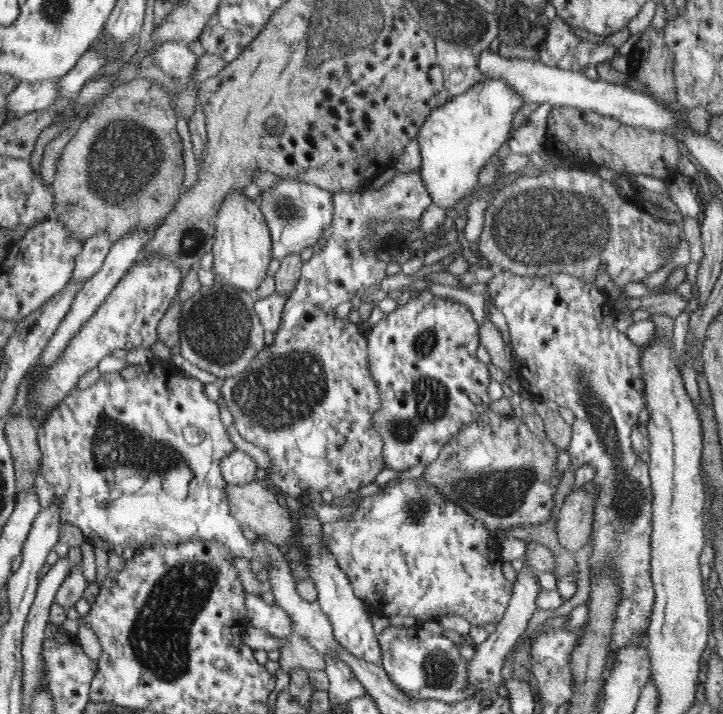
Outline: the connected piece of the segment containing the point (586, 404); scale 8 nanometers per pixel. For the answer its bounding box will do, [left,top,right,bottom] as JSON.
[487,269,655,649]

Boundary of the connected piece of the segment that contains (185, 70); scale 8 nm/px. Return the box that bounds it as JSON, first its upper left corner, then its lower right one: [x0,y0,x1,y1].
[154,41,198,79]

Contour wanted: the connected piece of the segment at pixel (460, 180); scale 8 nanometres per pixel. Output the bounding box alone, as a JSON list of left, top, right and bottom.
[417,78,525,208]

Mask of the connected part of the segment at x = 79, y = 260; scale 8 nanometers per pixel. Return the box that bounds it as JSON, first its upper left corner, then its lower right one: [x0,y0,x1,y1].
[71,231,112,282]

